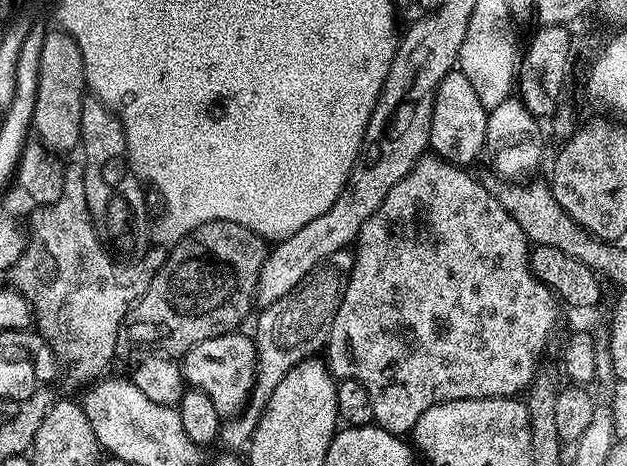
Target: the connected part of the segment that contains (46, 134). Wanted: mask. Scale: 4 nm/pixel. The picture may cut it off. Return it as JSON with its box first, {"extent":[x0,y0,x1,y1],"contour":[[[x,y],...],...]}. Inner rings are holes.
{"extent":[31,28,87,152],"contour":[[[60,28],[51,29],[43,40],[43,48],[39,52],[39,84],[37,85],[37,99],[35,100],[35,112],[31,123],[32,133],[38,134],[40,145],[50,152],[56,150],[78,149],[80,143],[80,117],[83,111],[83,102],[87,95],[85,85],[85,69],[83,68],[83,56],[79,52],[79,44],[69,34]]]}

